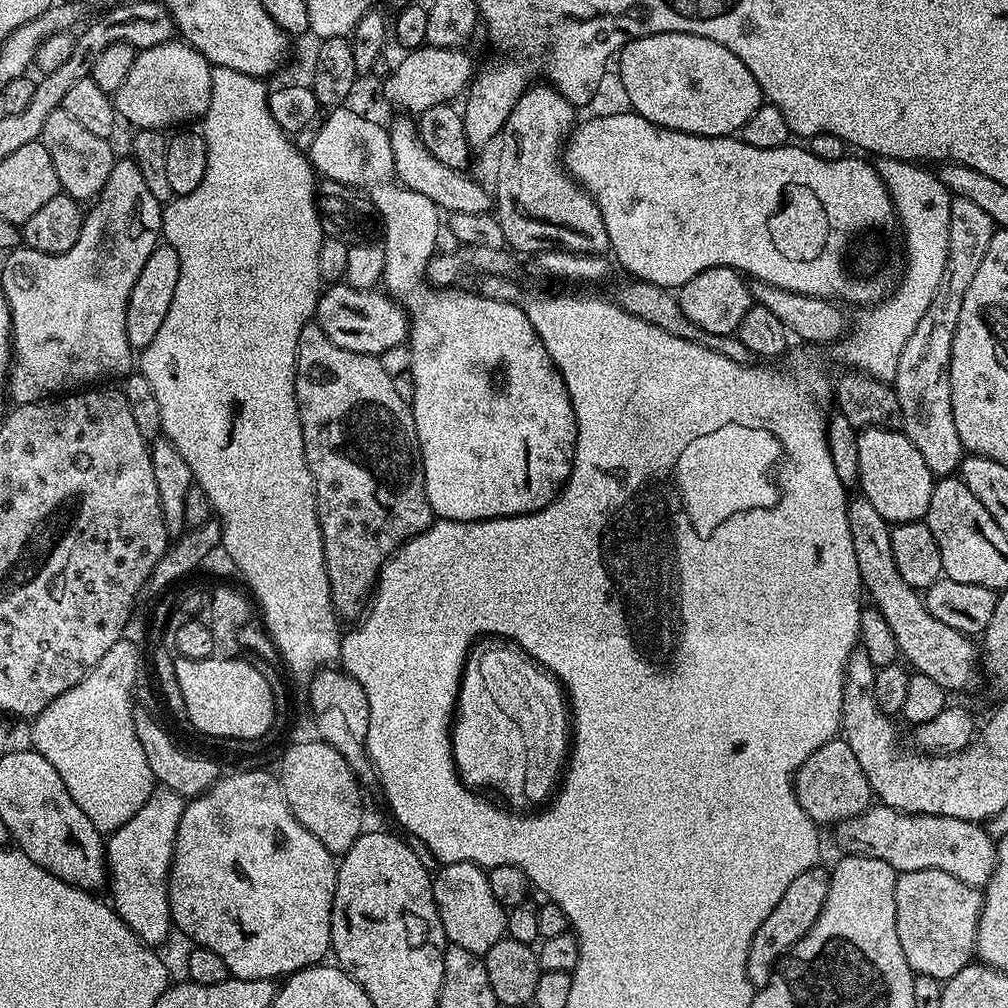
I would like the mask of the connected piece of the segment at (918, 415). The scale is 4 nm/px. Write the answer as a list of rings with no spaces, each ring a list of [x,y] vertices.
[[[961,196],[953,199],[950,206],[950,242],[948,243],[948,261],[942,282],[938,282],[938,290],[934,290],[934,298],[930,298],[930,306],[926,306],[926,314],[914,326],[914,334],[902,346],[902,354],[898,358],[898,370],[894,387],[898,406],[902,410],[902,431],[905,436],[918,446],[918,454],[930,466],[933,477],[948,478],[959,469],[966,450],[958,438],[958,429],[954,427],[954,414],[950,406],[950,382],[948,367],[950,366],[950,350],[954,342],[954,330],[958,330],[958,310],[962,310],[962,298],[966,298],[966,289],[974,282],[974,274],[978,274],[978,266],[982,266],[982,258],[986,258],[986,250],[990,246],[990,238],[997,231],[990,214],[981,210],[977,204]]]

